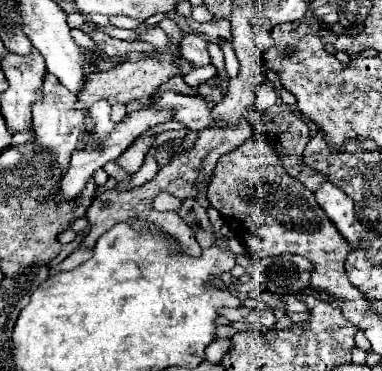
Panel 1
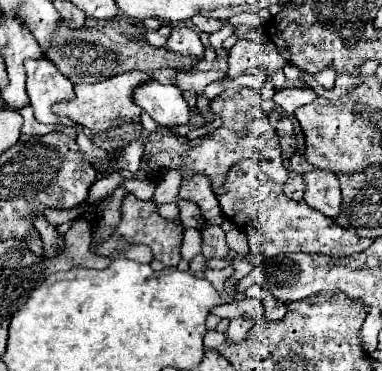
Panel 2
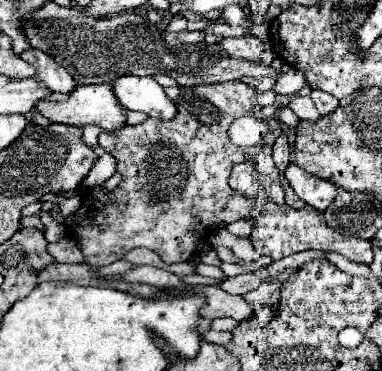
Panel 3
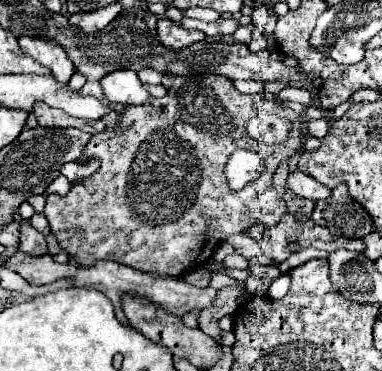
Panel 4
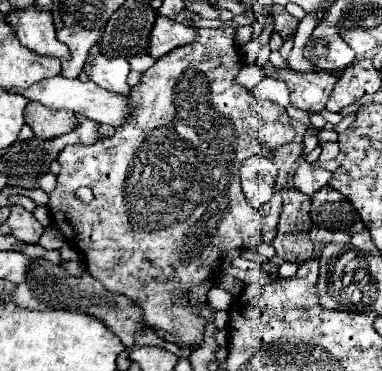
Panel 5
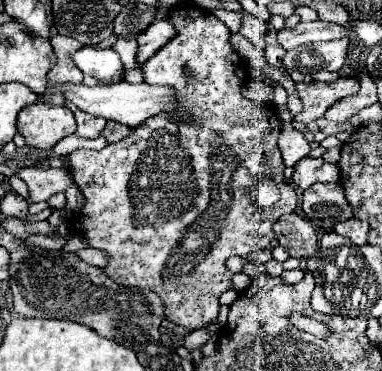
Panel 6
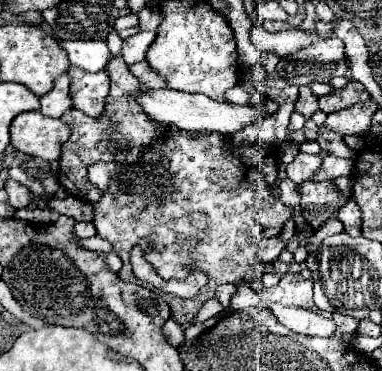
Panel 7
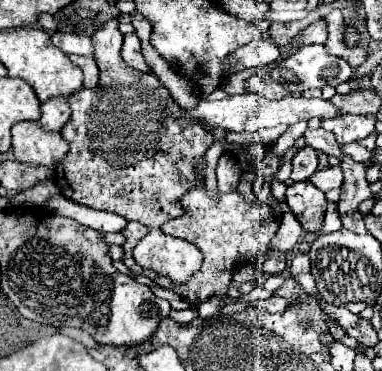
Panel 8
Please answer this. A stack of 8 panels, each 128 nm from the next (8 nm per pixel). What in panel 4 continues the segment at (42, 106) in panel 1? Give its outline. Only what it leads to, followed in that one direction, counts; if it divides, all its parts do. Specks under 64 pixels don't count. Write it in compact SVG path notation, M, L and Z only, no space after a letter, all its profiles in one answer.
M22 36L18 40L20 40L22 52L26 56L32 56L42 66L50 68L50 72L58 80L58 84L68 84L70 82L70 76L74 74L74 64L68 60L68 56L62 48L58 48L56 44L48 44L44 40L28 38L28 36Z

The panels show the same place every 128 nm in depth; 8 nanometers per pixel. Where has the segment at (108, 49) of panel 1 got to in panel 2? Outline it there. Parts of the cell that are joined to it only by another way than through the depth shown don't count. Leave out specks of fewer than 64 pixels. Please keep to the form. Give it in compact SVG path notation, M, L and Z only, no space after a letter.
M164 24L164 26L160 26L158 30L148 30L148 32L144 32L144 38L146 38L148 44L154 44L154 46L158 48L158 46L166 46L166 40L168 40L170 32L172 32L172 26Z

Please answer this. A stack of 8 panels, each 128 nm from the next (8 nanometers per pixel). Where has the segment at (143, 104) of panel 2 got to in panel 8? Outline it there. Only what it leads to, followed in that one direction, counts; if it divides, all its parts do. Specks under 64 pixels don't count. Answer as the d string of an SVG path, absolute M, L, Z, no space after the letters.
M52 34L52 44L60 48L64 54L78 54L78 56L88 56L94 58L94 48L92 40L88 36L74 36L74 34Z

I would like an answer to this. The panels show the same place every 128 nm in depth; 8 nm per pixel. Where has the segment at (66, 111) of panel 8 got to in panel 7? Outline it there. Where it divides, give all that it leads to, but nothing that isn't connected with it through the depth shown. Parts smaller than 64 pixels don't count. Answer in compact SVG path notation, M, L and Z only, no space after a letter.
M68 72L60 74L60 76L54 80L54 88L40 98L40 104L42 104L40 112L42 112L44 116L60 118L68 108L72 108L70 84L72 84L72 78L70 78Z

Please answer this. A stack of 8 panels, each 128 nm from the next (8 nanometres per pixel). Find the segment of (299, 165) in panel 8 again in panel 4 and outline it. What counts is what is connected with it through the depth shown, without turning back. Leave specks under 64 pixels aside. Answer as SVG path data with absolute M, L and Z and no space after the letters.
M292 170L288 174L288 188L296 194L296 196L302 196L302 198L308 198L312 202L318 202L318 200L324 200L332 194L330 188L326 188L324 184L320 184L318 180L312 180L312 176L300 172L300 170Z

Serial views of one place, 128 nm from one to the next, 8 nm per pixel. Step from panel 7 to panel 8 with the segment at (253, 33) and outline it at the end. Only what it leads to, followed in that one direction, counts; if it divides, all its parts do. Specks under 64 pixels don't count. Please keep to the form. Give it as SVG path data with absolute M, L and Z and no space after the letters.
M258 38L250 44L238 48L232 56L228 56L228 74L234 74L242 68L258 68L270 62L276 62L280 56L280 46L274 38Z

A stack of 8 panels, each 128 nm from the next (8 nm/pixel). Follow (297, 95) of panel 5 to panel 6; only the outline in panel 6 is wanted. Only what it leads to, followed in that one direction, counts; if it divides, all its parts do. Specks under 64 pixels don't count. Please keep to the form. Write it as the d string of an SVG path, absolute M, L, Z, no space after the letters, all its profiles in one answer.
M340 76L334 82L296 82L296 90L302 102L302 112L294 118L298 122L314 122L322 118L336 100L356 94L358 82L352 76Z

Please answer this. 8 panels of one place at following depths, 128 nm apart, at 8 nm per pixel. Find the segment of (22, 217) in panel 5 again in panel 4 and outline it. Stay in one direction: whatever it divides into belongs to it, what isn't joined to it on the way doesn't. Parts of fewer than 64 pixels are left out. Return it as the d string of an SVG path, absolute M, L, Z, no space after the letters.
M26 222L20 226L20 252L24 254L34 254L34 256L44 256L46 254L46 240L44 236L34 230L32 226L28 226Z

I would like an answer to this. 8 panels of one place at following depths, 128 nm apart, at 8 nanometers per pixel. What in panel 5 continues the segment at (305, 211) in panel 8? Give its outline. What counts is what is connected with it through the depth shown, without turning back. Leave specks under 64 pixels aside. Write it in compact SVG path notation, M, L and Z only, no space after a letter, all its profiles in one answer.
M324 186L320 192L316 192L312 220L316 222L314 226L322 226L326 230L340 230L348 234L364 230L364 222L360 220L360 214L352 208L348 198L344 198L330 186Z

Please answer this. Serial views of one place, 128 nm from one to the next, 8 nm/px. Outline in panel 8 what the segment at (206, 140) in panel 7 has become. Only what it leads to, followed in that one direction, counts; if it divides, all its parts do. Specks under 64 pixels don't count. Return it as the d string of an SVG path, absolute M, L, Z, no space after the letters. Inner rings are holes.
M200 158L196 164L196 182L194 188L190 188L188 194L180 198L182 208L186 210L180 218L170 220L162 226L162 232L176 238L182 238L186 242L194 244L204 252L204 264L200 272L196 272L188 284L176 286L176 284L164 284L164 278L158 276L156 282L162 288L170 288L172 292L180 294L184 300L190 302L190 306L196 310L202 302L210 300L212 296L220 296L228 292L228 286L232 282L234 270L244 264L258 260L260 254L268 252L268 242L280 228L280 214L274 212L270 204L250 204L240 192L216 192L212 196L206 188L206 158ZM128 222L126 224L126 228L124 228L124 238L126 238L126 242L122 244L122 250L124 250L124 264L132 270L132 274L146 274L148 276L148 272L144 272L134 259L132 258L132 252L134 246L138 243L138 240L142 239L148 232L148 229L140 222Z

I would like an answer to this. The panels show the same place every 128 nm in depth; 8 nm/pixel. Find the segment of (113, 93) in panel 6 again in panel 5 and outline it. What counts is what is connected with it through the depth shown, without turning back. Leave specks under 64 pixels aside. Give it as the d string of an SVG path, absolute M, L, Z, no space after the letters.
M58 74L54 78L40 80L36 84L32 84L30 88L8 88L8 92L22 94L24 98L28 98L32 102L40 102L40 104L44 104L48 108L54 108L54 110L60 110L60 108L72 110L74 114L80 114L84 118L90 118L90 120L94 120L98 124L120 126L120 124L124 124L124 120L128 116L128 96L106 92L104 88L96 86L92 80L80 82L78 78L64 78L64 76Z

